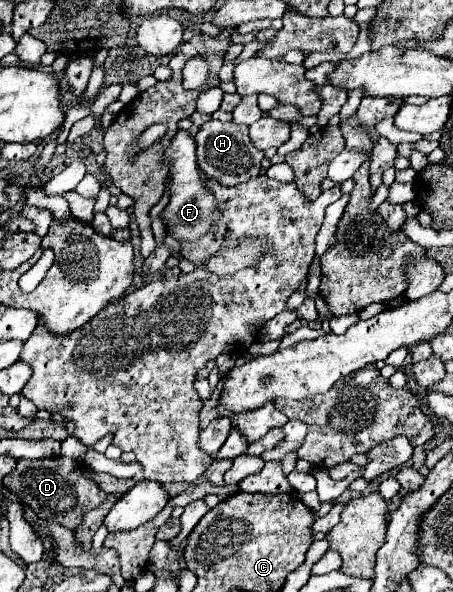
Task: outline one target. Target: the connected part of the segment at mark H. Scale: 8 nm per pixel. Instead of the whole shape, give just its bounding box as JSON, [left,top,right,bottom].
[196,119,264,185]

